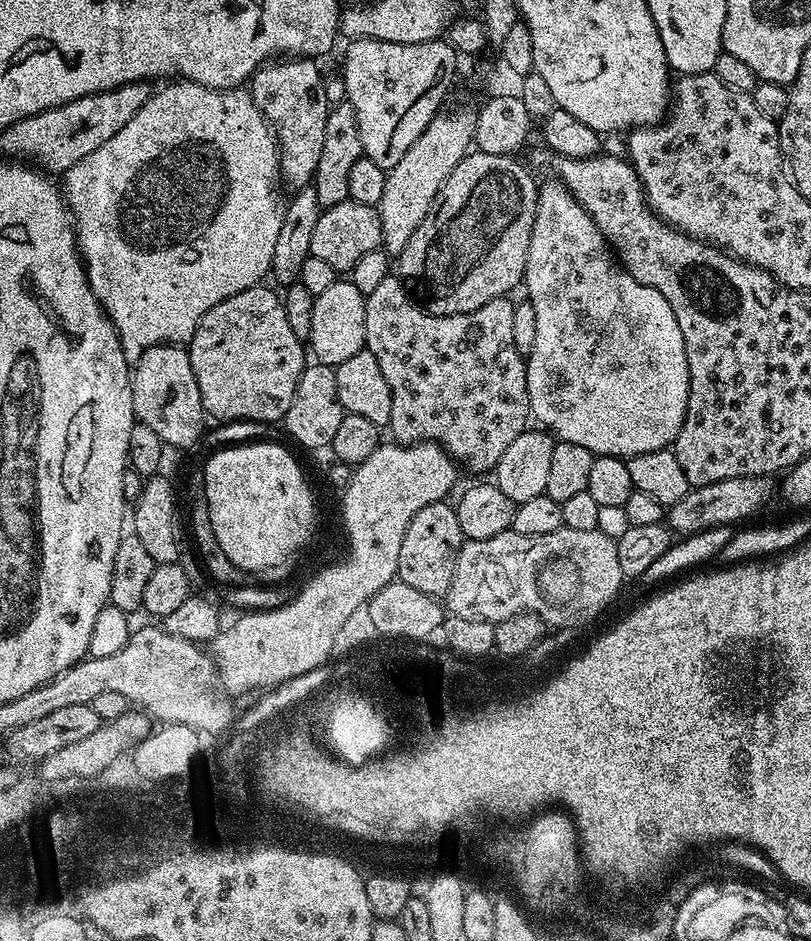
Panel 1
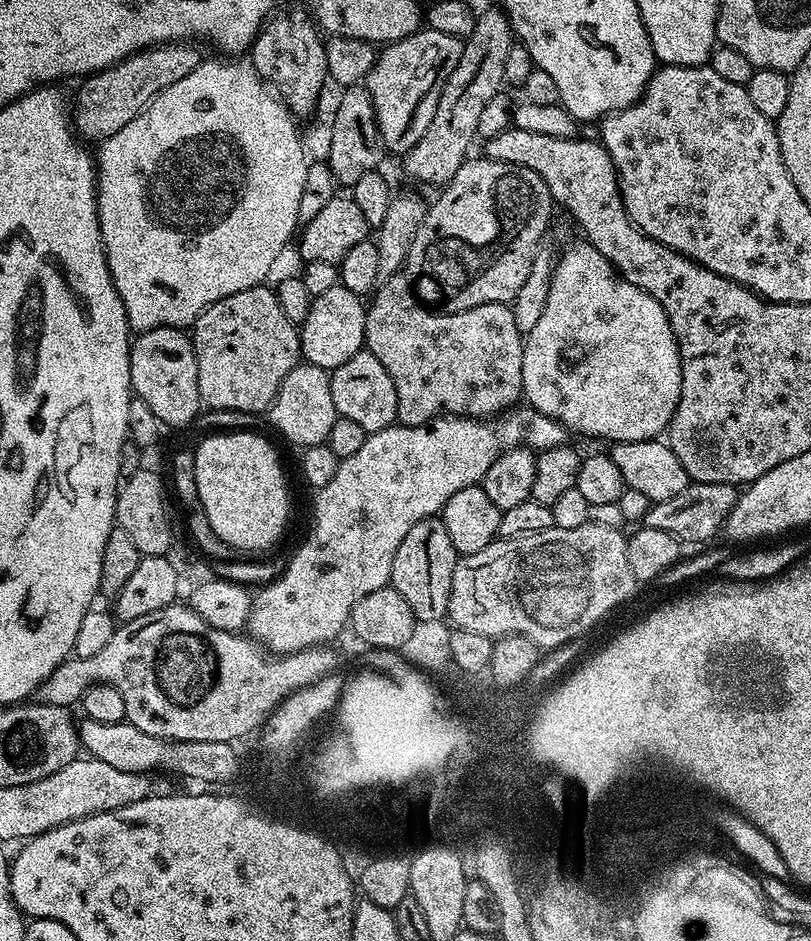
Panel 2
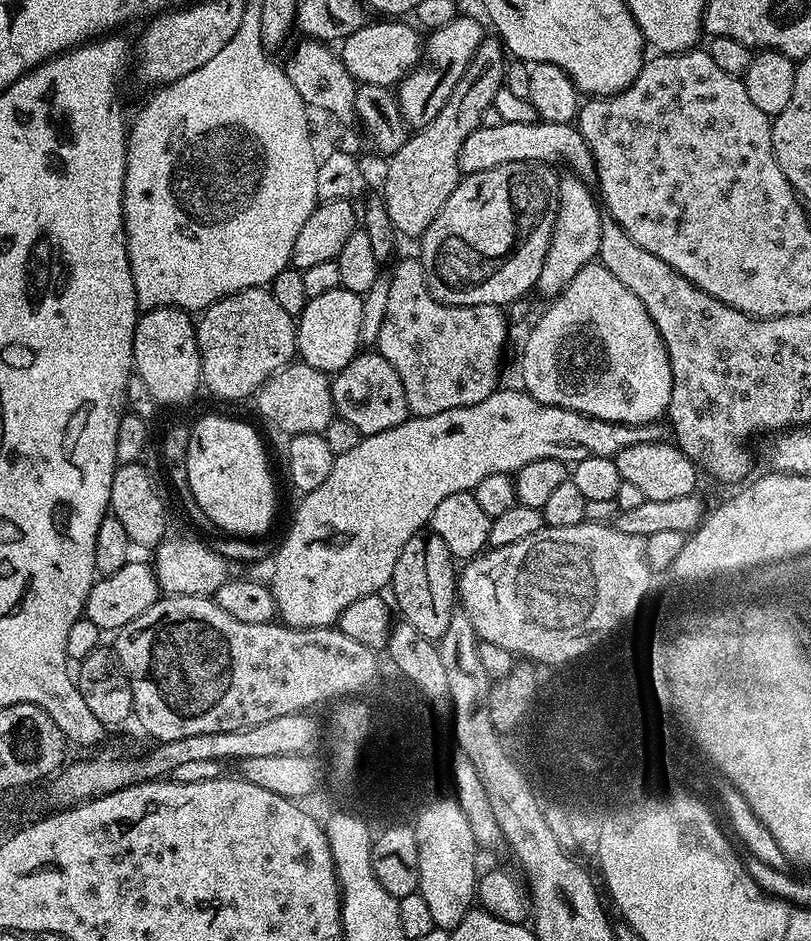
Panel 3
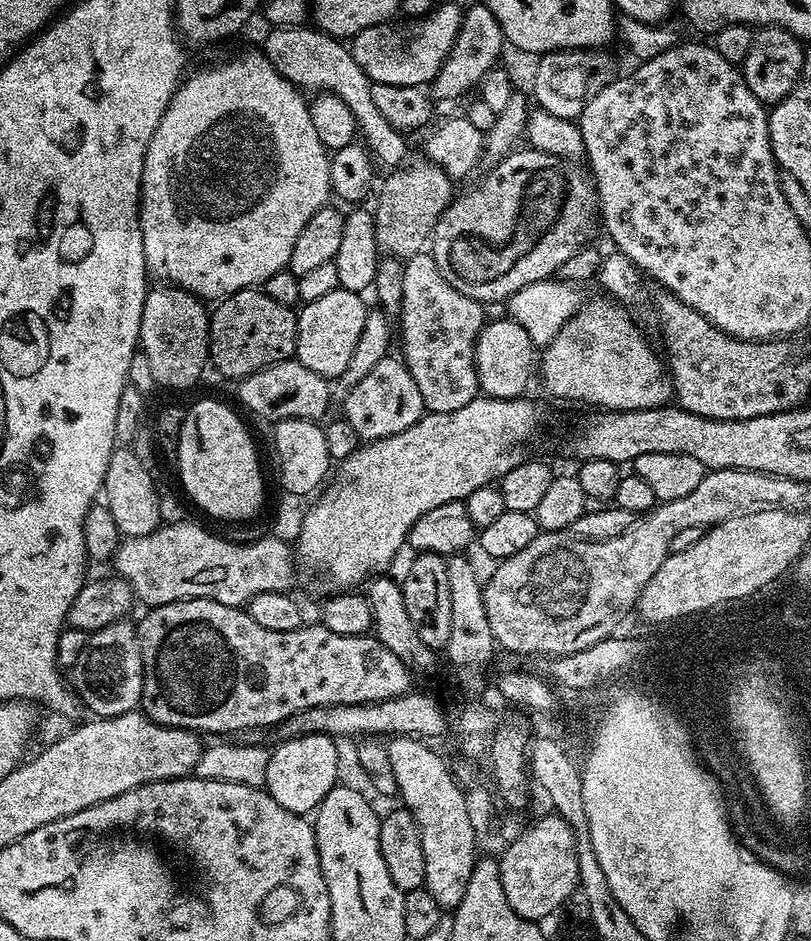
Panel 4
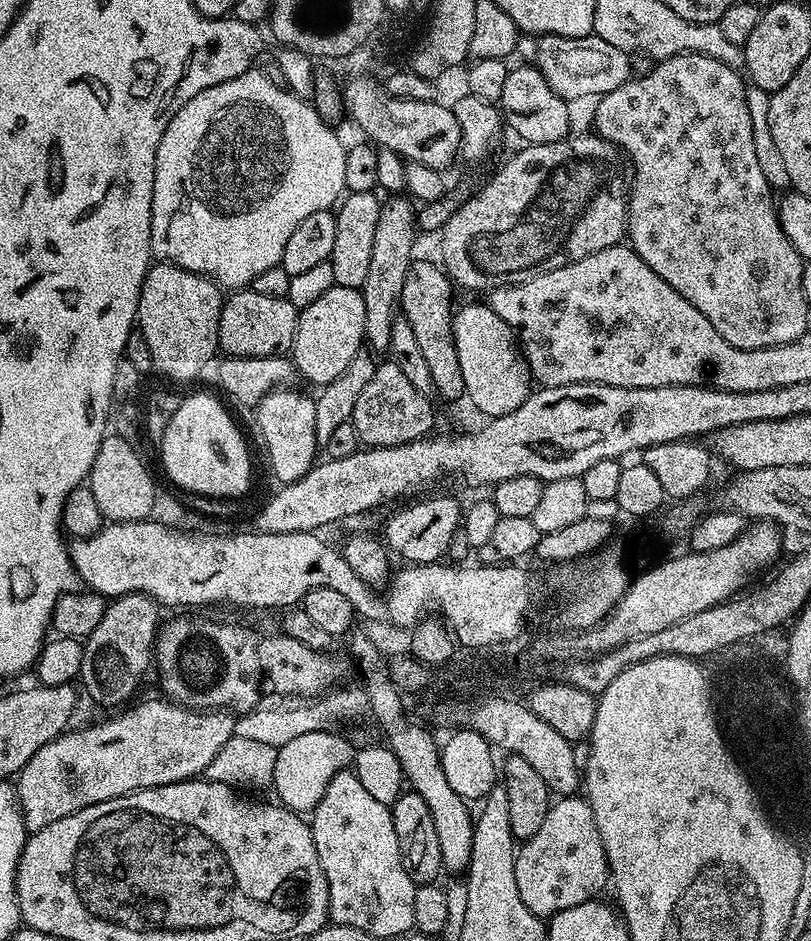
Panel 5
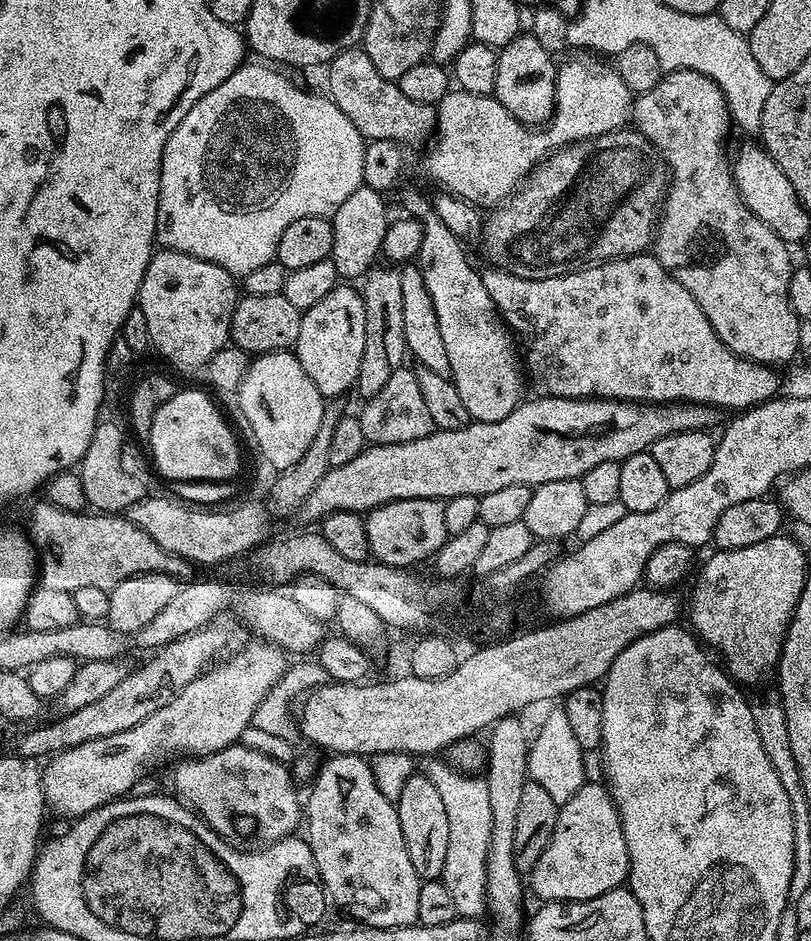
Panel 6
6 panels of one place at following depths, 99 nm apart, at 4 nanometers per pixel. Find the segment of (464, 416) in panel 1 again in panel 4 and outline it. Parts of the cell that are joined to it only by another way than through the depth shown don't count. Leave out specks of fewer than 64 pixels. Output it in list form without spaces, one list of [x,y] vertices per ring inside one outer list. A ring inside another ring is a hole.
[[[431,251],[416,252],[404,260],[398,348],[400,344],[399,351],[402,353],[403,362],[410,370],[410,378],[414,378],[414,383],[418,385],[422,402],[428,412],[462,410],[462,406],[475,400],[481,391],[479,376],[476,374],[475,346],[476,339],[486,323],[484,308],[481,301],[454,290],[454,286],[450,286],[450,282],[442,278],[442,270],[438,270],[438,262],[434,262]]]

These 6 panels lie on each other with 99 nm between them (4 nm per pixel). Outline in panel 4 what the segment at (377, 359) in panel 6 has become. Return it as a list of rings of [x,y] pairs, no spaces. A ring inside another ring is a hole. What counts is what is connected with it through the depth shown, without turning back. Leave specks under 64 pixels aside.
[[[409,159],[403,166],[389,171],[376,196],[376,241],[388,258],[407,258],[425,251],[436,223],[454,199],[454,181],[432,160],[419,159]]]

